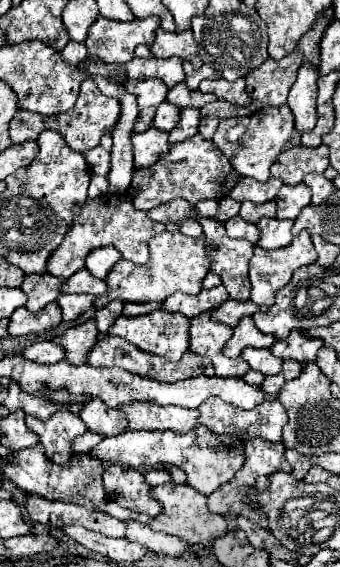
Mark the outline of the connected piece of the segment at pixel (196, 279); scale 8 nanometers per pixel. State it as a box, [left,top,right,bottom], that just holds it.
[94,233,208,309]

